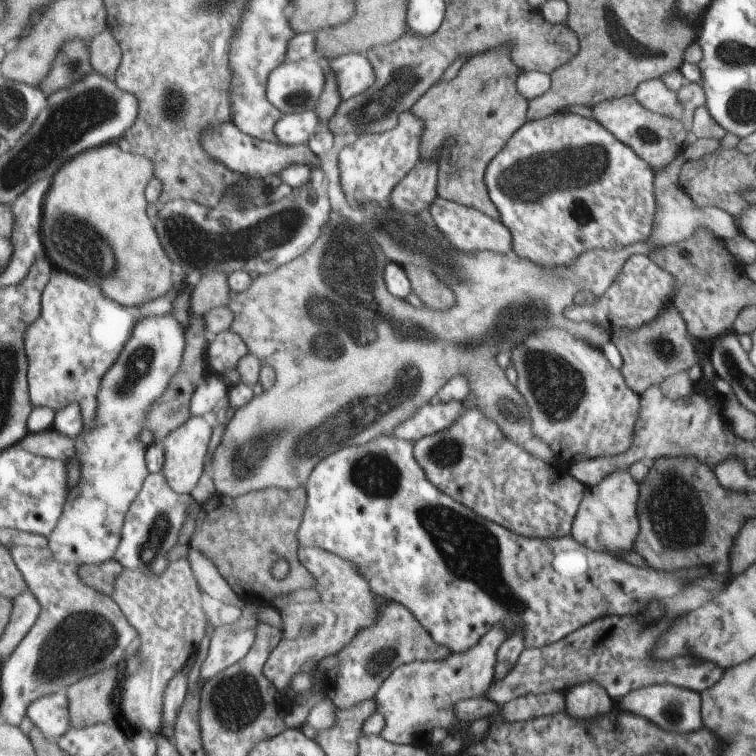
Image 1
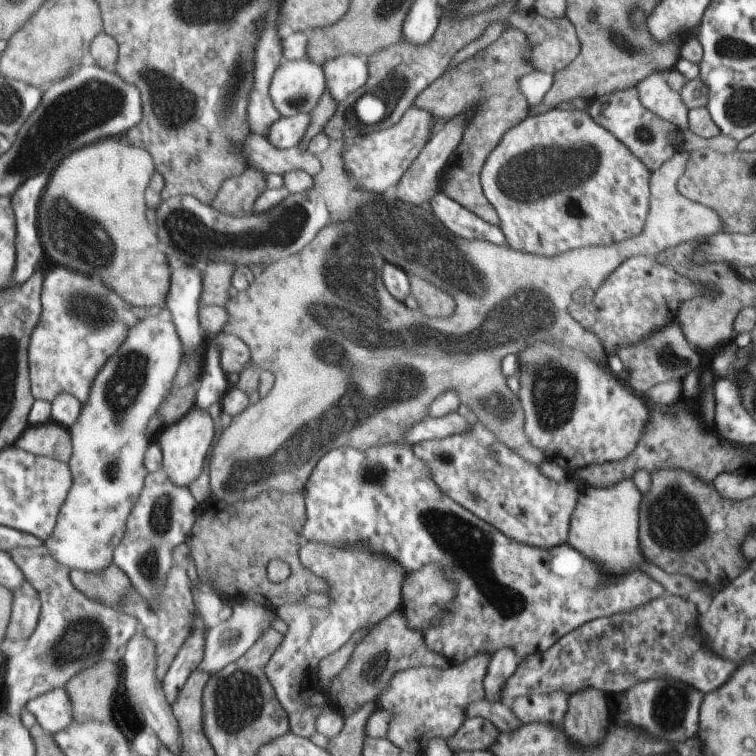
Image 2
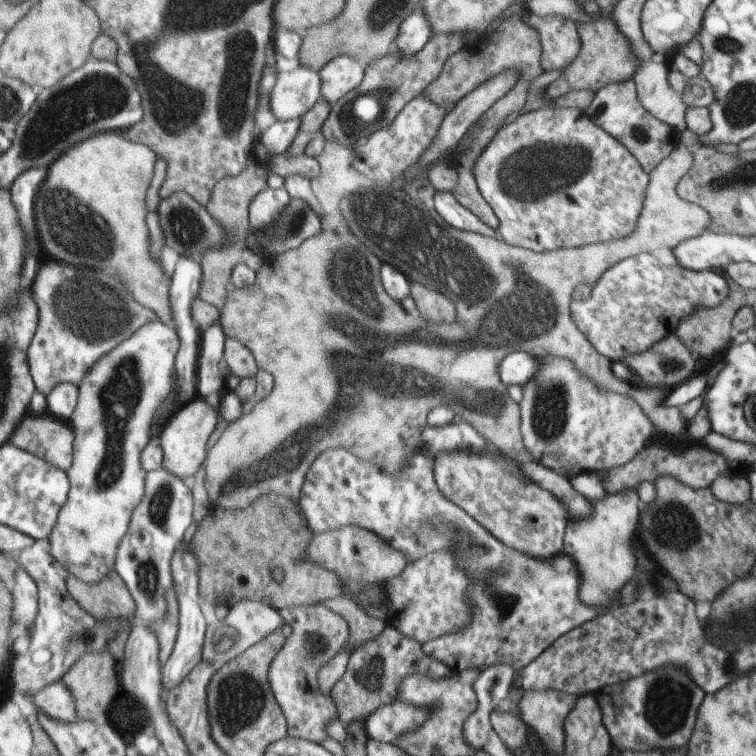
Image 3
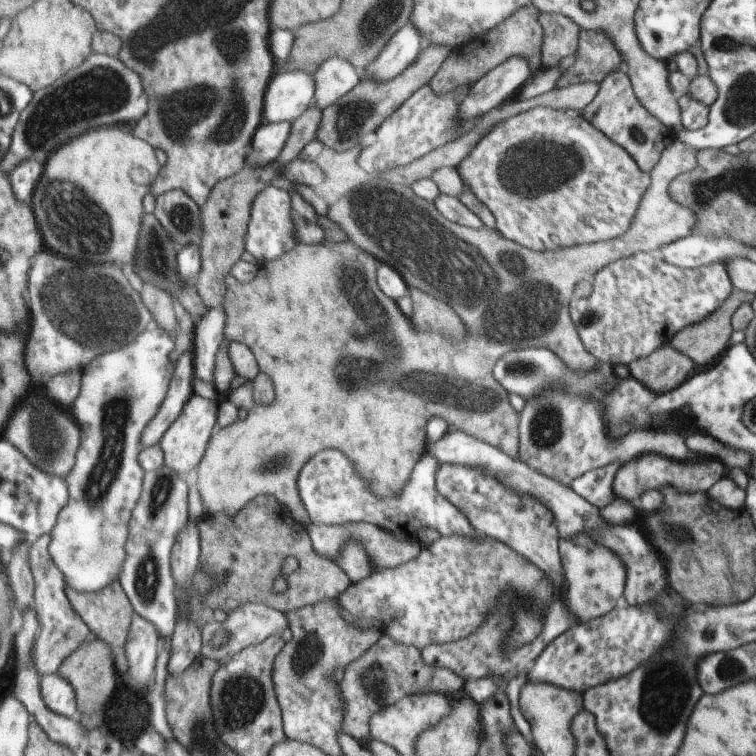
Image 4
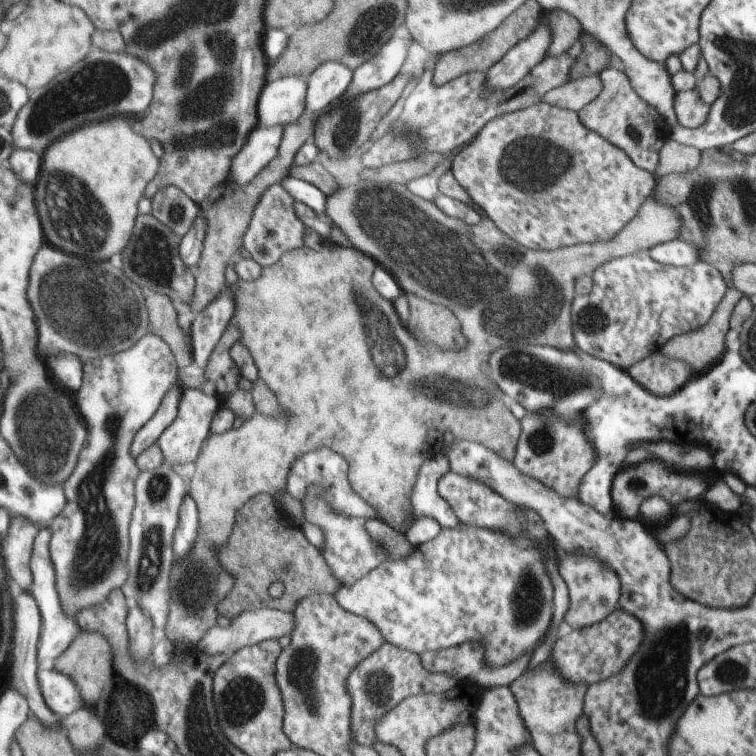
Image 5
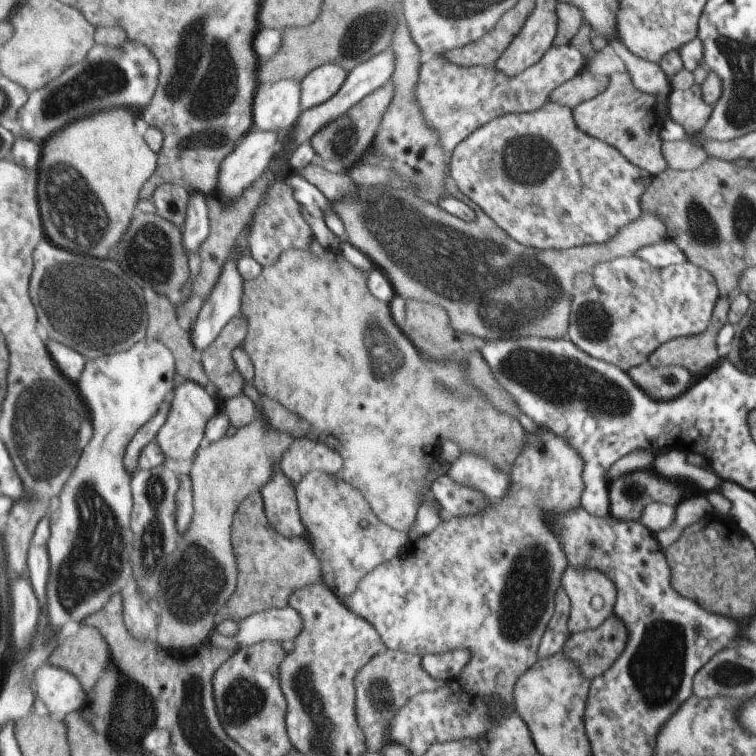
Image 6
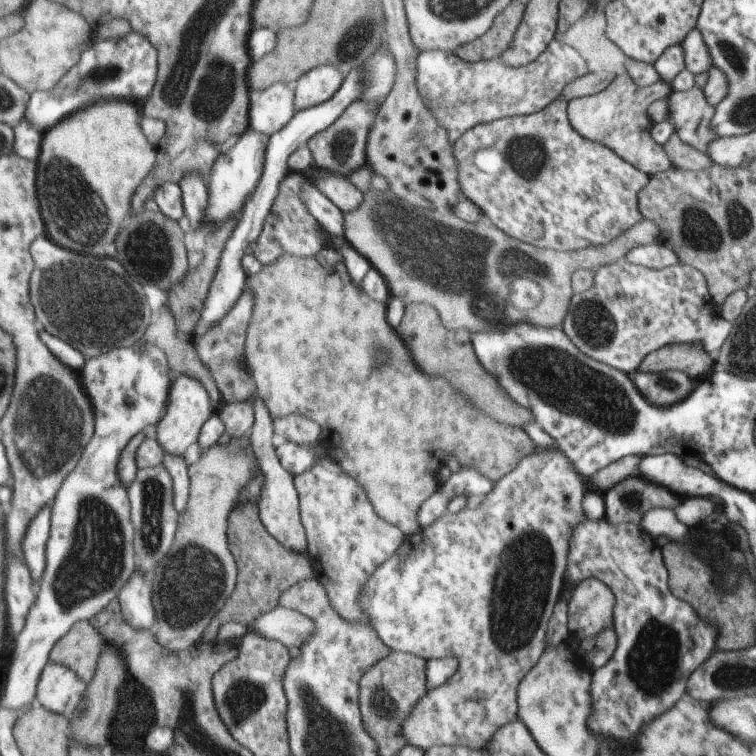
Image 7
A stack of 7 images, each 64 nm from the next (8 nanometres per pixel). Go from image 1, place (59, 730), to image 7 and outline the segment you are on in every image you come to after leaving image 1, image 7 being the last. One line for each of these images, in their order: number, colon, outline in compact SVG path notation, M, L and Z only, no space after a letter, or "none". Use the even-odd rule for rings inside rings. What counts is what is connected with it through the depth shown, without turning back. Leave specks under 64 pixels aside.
2: M57 688L33 700L27 710L35 716L37 724L41 724L51 736L67 730L75 722L75 708L69 692L65 688Z
3: M63 680L51 684L41 694L37 694L29 708L39 714L45 714L51 720L57 720L61 724L73 724L75 720L79 720L75 694Z
4: M59 674L53 676L45 676L45 680L41 682L43 688L43 700L45 704L59 716L65 716L69 720L79 716L79 700L77 700L77 692L75 686L65 680Z
5: M39 670L41 692L49 704L49 708L59 716L59 720L67 720L75 712L85 708L85 698L75 680L63 672L55 670Z
6: M43 666L35 674L37 696L49 708L49 716L57 722L65 720L73 712L81 712L89 700L81 680L59 666Z
7: M49 662L39 680L39 702L41 706L73 718L87 698L89 684L69 666Z

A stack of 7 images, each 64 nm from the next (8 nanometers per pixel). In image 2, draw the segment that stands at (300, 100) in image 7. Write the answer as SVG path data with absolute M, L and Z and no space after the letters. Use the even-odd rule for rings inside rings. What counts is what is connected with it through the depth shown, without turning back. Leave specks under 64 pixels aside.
M339 56L329 62L323 62L323 72L327 78L327 92L333 100L343 102L357 90L367 88L369 80L369 62L359 56Z

